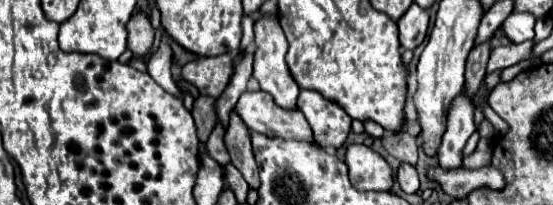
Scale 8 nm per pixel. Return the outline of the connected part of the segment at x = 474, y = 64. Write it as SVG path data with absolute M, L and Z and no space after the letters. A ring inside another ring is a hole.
M486 40L484 44L478 44L470 50L468 60L466 60L466 92L468 96L474 96L474 92L478 90L480 82L486 76L486 64L490 58L490 40Z

